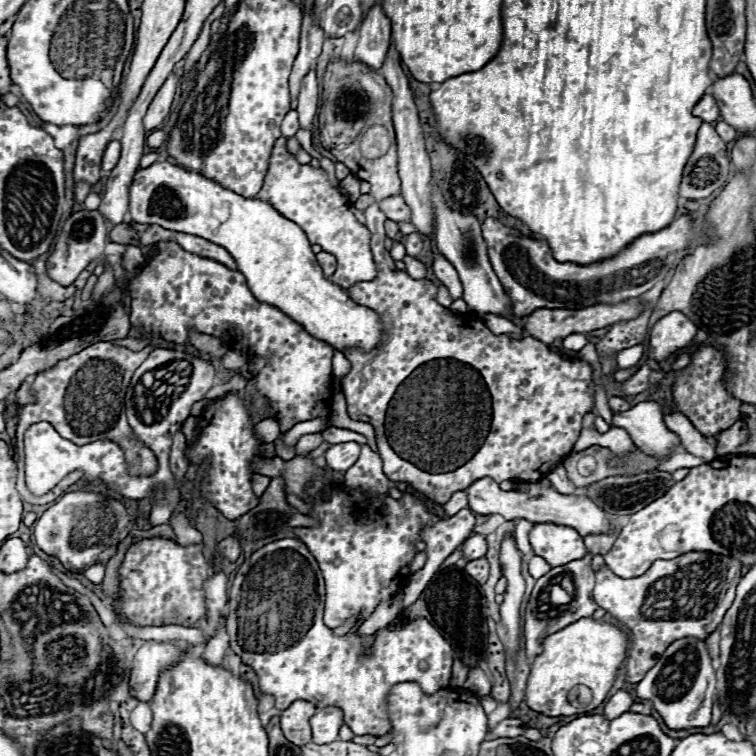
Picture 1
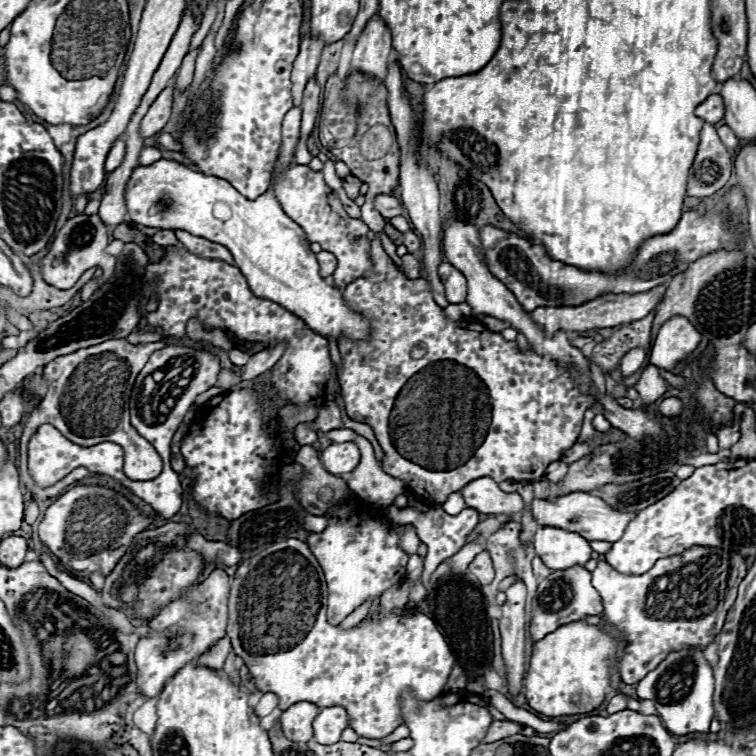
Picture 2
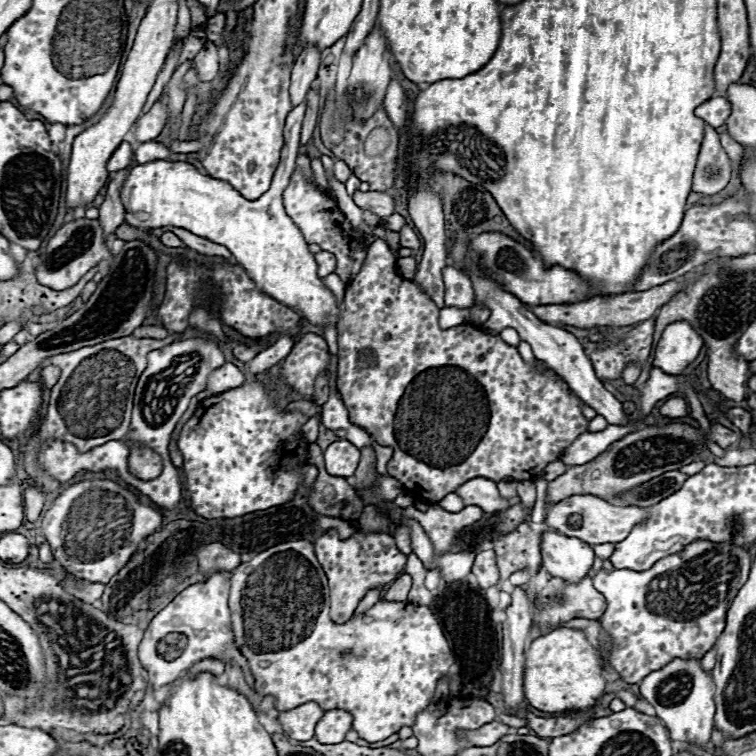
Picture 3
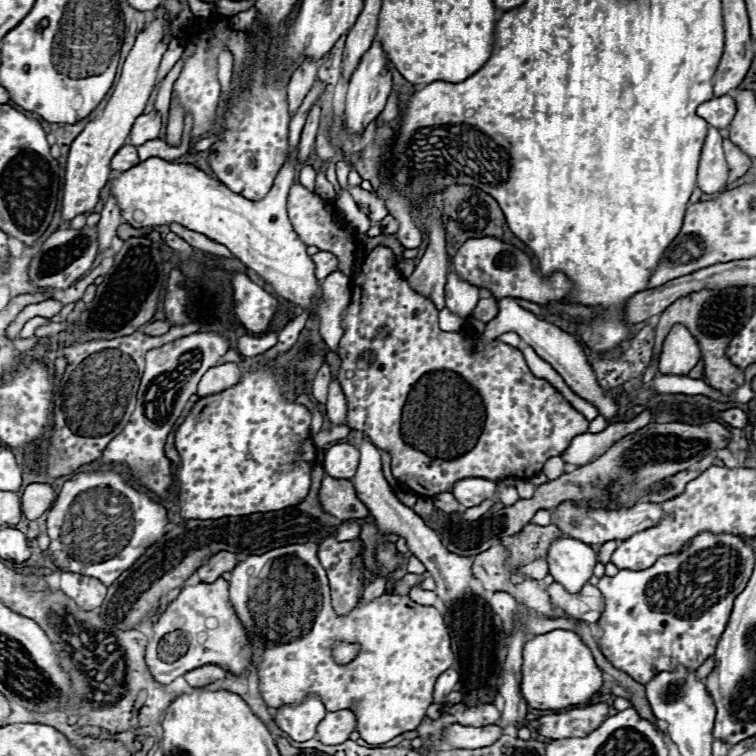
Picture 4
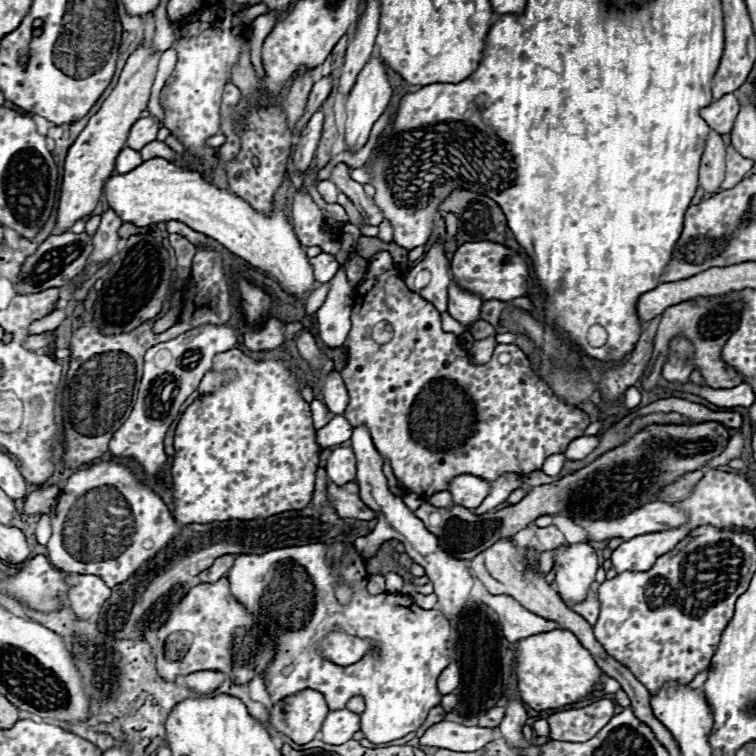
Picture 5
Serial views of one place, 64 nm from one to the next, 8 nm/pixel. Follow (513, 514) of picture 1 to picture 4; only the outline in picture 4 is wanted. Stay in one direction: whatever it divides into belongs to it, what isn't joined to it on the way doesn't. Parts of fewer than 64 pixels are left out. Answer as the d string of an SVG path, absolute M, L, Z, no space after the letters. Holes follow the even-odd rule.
M464 478L464 480L458 480L454 484L452 494L466 508L480 506L484 500L498 502L498 498L496 498L496 482L484 480L484 478ZM562 502L554 512L554 524L568 536L578 538L586 544L604 544L610 540L624 540L630 538L632 534L652 528L654 524L660 522L662 518L662 508L660 504L634 504L630 508L618 508L618 510L610 510L610 508L592 508L584 502L574 504L574 502Z

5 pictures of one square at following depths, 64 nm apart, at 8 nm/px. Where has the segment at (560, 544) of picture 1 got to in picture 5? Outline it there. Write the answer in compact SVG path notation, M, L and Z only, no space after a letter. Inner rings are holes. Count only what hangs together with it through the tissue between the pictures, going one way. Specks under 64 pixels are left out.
M584 542L566 544L556 548L554 570L556 584L566 602L580 602L590 590L596 570L600 566L598 554Z

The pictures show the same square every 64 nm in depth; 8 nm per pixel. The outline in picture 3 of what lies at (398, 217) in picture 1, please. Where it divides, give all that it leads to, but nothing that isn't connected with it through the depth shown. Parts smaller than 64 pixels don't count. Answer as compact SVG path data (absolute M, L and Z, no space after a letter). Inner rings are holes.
M358 190L354 194L354 202L360 208L370 208L380 218L386 218L386 216L392 216L398 212L394 198L386 192L360 192Z

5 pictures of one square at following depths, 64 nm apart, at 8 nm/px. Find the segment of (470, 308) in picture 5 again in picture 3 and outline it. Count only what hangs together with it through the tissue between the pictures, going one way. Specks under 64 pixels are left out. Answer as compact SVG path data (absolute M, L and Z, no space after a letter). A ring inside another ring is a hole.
M446 266L442 270L442 278L446 284L446 306L470 308L474 304L472 282L462 270L458 270L454 266Z

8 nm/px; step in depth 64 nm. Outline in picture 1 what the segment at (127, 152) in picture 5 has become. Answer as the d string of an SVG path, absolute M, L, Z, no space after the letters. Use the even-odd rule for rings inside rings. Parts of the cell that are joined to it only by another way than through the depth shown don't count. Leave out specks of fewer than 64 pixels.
M110 142L102 154L102 170L108 172L112 170L112 166L116 166L120 158L120 142Z

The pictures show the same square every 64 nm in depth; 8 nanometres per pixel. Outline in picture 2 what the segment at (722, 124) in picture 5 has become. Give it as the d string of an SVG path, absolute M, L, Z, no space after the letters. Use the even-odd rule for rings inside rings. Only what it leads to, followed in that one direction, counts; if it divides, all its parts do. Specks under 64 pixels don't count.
M710 94L698 108L696 108L696 116L700 116L702 120L716 124L724 118L724 104L722 98L718 94Z

